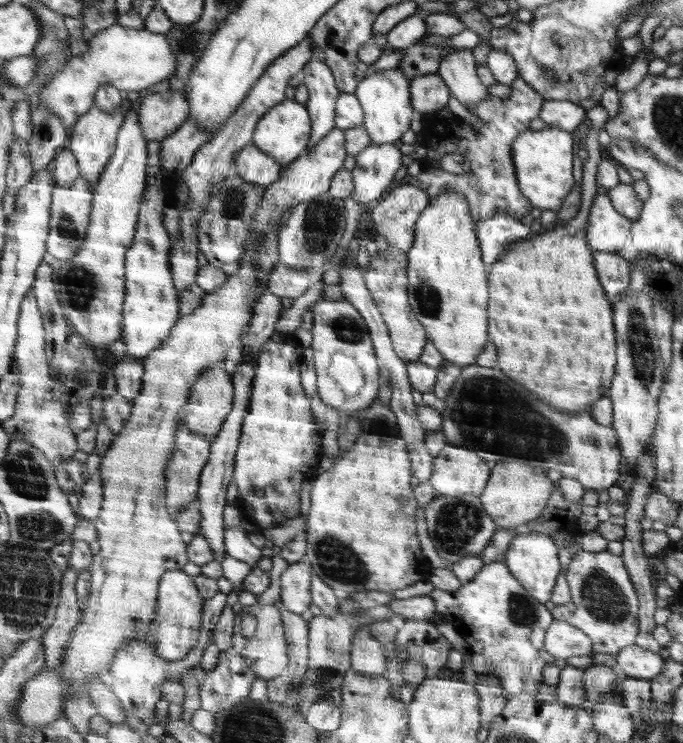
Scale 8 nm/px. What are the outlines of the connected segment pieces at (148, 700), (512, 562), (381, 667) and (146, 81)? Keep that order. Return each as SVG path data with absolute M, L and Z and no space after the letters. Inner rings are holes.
M221 591L209 599L209 608L204 608L204 612L202 612L200 644L191 648L190 652L188 652L182 660L166 660L164 657L156 656L154 650L152 650L146 642L142 642L142 638L128 639L128 643L120 647L109 672L113 678L111 691L122 701L123 710L142 720L148 722L153 720L152 712L154 712L154 706L156 706L158 700L160 700L160 686L162 686L162 682L164 682L166 678L172 681L179 681L184 673L188 672L191 667L200 662L206 646L210 644L219 616L221 615L221 610L226 604L227 594Z
M523 531L512 537L511 548L502 561L536 600L546 603L551 600L551 596L554 594L552 590L555 590L555 584L558 582L558 572L560 572L558 556L554 539L551 536Z
M361 627L352 639L352 668L364 676L376 676L386 672L387 647Z
M116 25L100 31L82 47L81 55L72 56L64 68L46 82L40 98L50 114L56 113L66 128L74 128L80 116L87 114L95 104L100 86L112 85L122 92L139 92L150 86L171 79L178 67L178 57L168 37L147 31L145 28L124 28Z

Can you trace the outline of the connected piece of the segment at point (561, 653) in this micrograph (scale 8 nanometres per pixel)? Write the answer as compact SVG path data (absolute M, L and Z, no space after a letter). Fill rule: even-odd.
M563 621L547 629L545 648L556 659L592 655L592 641L584 632Z

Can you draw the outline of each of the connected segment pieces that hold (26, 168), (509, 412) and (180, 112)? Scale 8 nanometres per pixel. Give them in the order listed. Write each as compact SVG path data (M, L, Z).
M18 138L11 147L12 162L8 171L8 193L20 196L24 186L30 182L34 168L27 150L27 140Z
M476 363L462 367L462 373L458 376L451 394L448 394L448 396L444 398L444 401L446 402L446 410L441 414L441 418L443 419L441 429L446 438L446 442L448 444L472 449L480 456L484 456L484 459L488 460L488 464L491 466L501 462L506 462L506 460L522 460L522 462L528 462L528 464L535 465L540 468L554 468L554 470L559 470L563 477L575 479L584 489L587 491L595 491L597 494L600 494L601 491L609 489L612 486L616 487L619 484L624 484L622 450L618 445L618 433L612 427L599 424L590 412L568 416L566 412L558 412L558 410L554 410L552 406L548 406L548 404L540 402L540 400L538 400L536 396L532 396L524 386L516 384L514 380L510 380L504 372L500 372L500 370L496 370L496 368L477 366Z
M158 92L137 103L141 126L147 142L162 140L180 128L190 113L186 92Z

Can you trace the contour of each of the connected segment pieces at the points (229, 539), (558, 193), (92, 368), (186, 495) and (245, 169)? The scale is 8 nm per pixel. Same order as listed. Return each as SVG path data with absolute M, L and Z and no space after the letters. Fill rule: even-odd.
M244 526L225 527L224 544L228 556L247 562L252 568L257 568L258 560L262 558L261 548L248 539L248 532Z
M548 127L546 129L533 131L528 129L518 135L512 145L512 159L515 161L519 188L524 196L528 197L536 208L541 210L560 210L562 200L567 198L568 192L572 190L572 154L574 140L568 131L558 127Z
M47 262L40 264L31 290L38 298L39 310L43 315L43 327L46 329L46 356L51 368L50 374L54 380L52 394L62 400L62 404L66 406L66 412L70 414L80 402L88 402L95 397L100 389L102 370L94 356L94 350L88 346L89 343L84 338L80 338L80 334L72 332L72 328L68 328L68 320L64 318L66 311L63 306L60 306L61 302L58 302L54 292L52 271L52 267Z
M186 423L176 432L175 450L167 466L167 508L174 518L186 503L196 500L203 468L210 462L211 442L187 428Z
M253 145L245 147L233 162L234 172L250 184L267 187L280 178L284 167L275 157L268 156Z

